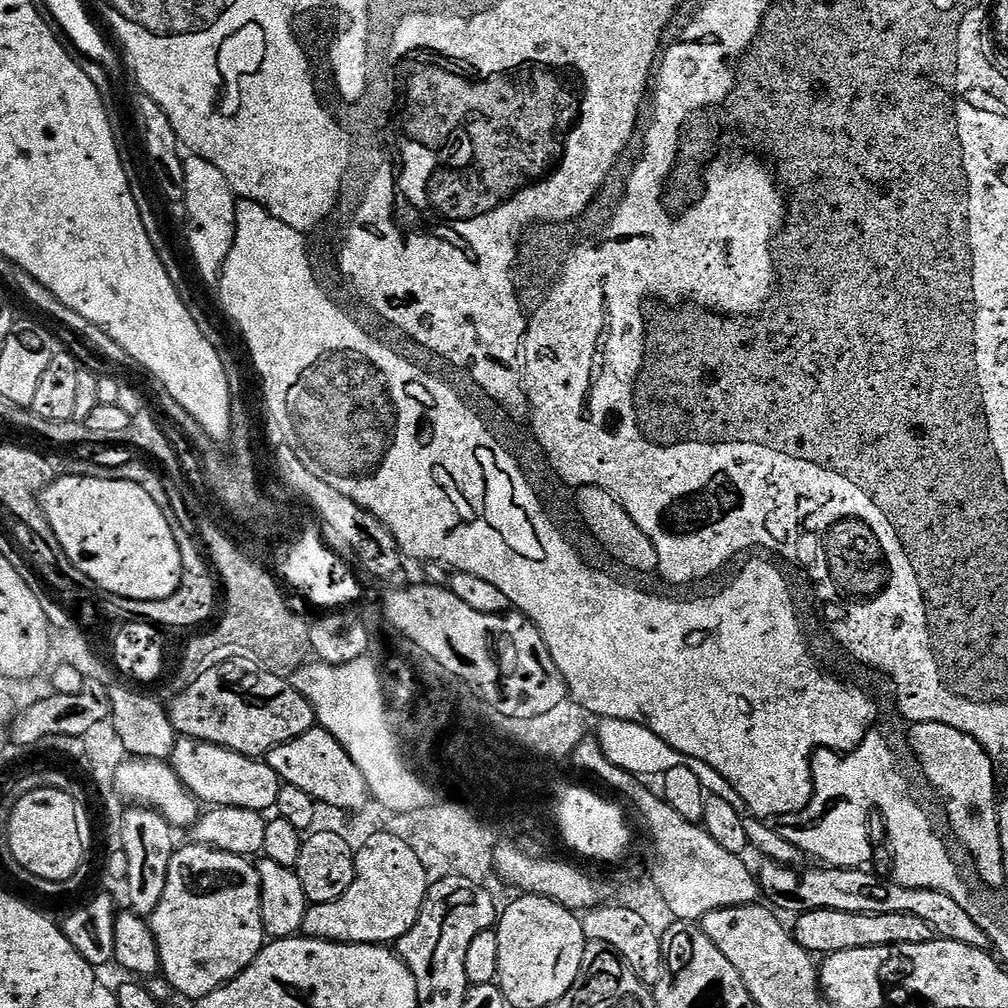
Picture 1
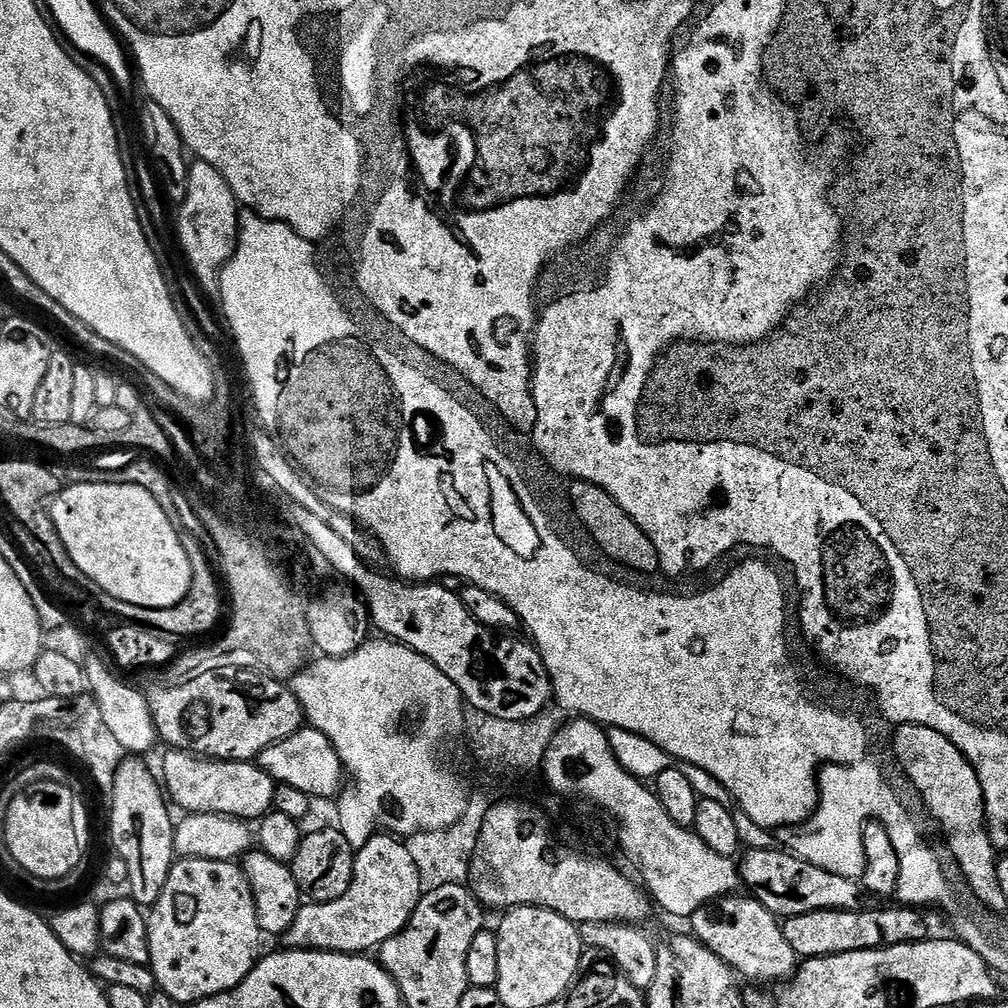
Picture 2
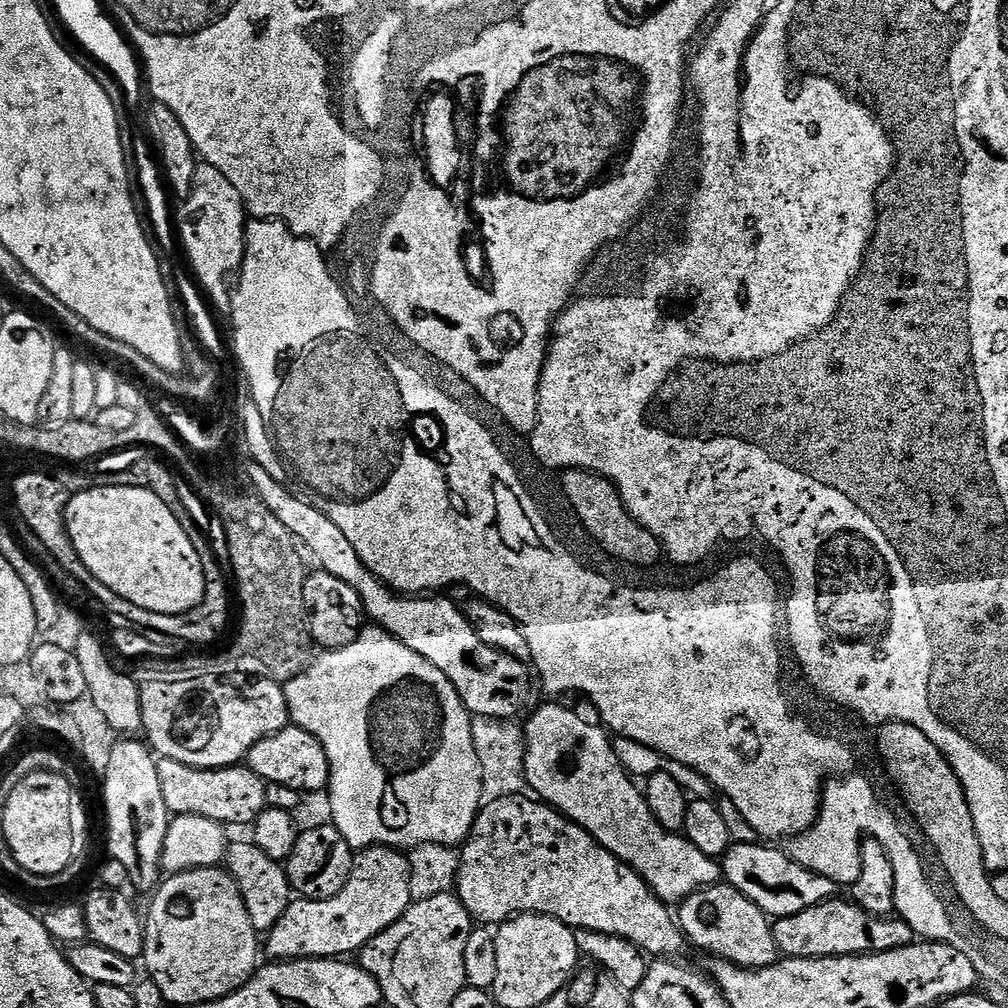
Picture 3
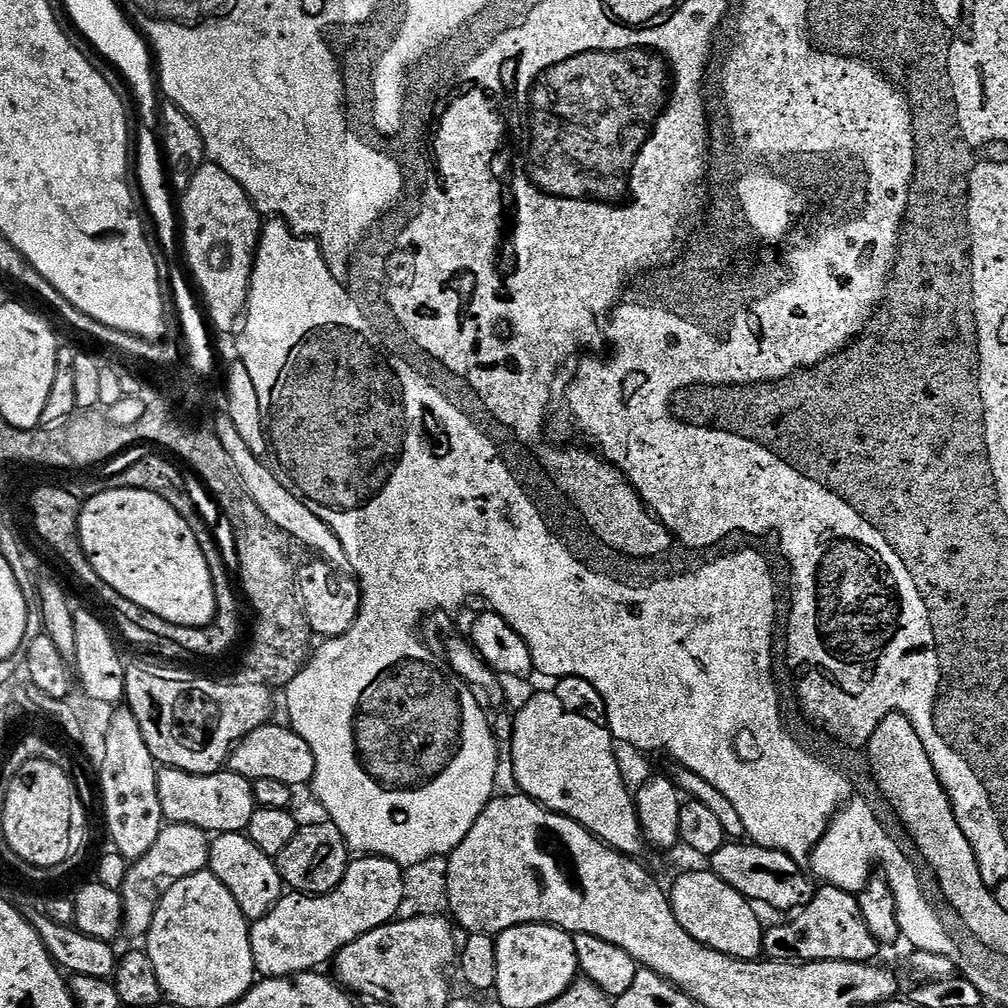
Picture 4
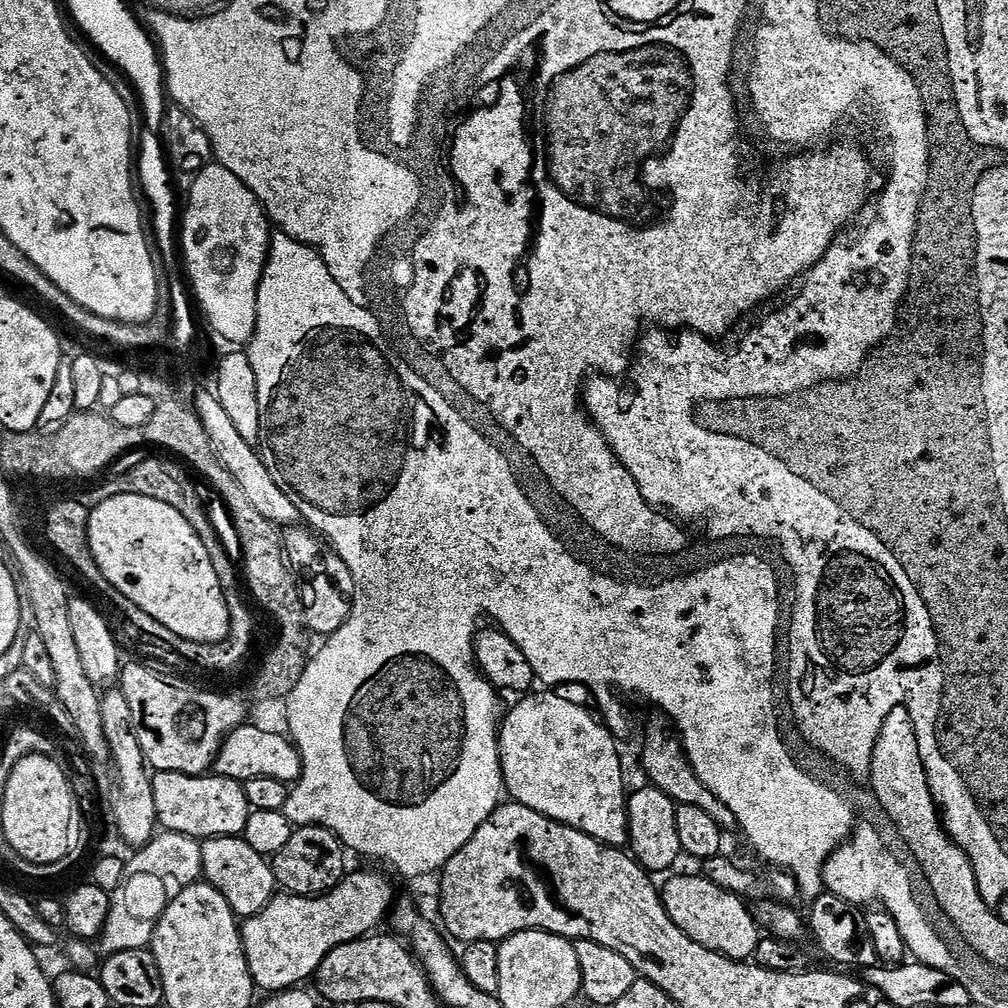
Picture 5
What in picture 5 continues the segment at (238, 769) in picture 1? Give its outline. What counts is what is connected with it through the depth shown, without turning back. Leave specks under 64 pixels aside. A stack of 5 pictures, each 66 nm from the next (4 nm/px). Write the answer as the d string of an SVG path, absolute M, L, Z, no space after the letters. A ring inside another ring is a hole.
M158 772L152 776L152 789L154 790L156 823L163 831L186 834L201 842L213 840L216 836L243 837L250 807L247 802L247 794L244 792L244 784L241 781L215 774L191 776L177 772Z

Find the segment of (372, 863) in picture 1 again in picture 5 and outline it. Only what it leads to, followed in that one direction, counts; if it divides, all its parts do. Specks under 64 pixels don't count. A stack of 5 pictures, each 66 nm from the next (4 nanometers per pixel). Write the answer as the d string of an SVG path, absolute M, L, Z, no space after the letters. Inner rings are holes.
M349 871L338 887L322 896L273 896L261 912L247 917L242 924L253 985L275 994L311 981L330 950L375 933L393 904L392 884L380 872Z

